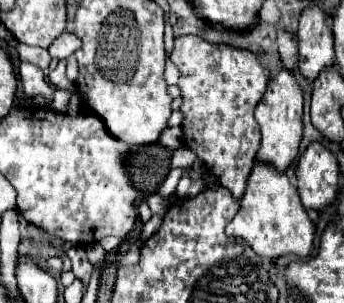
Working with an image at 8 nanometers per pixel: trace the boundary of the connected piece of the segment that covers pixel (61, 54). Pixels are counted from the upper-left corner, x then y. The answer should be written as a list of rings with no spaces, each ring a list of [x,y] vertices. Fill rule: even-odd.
[[[61,33],[49,47],[49,55],[55,59],[67,59],[81,47],[81,41],[73,33]]]

